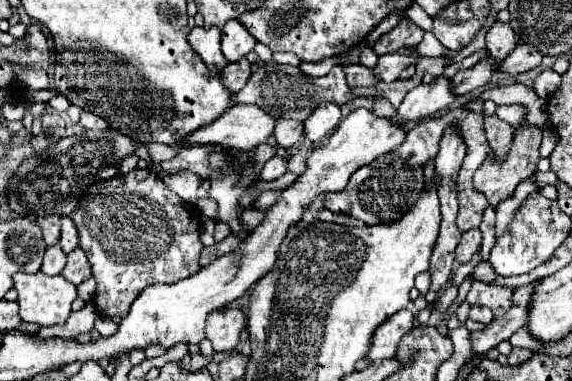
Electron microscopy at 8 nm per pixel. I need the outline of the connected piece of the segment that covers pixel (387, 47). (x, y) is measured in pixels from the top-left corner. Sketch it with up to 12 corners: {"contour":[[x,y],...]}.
{"contour":[[402,16],[376,42],[378,56],[420,44],[424,30]]}

